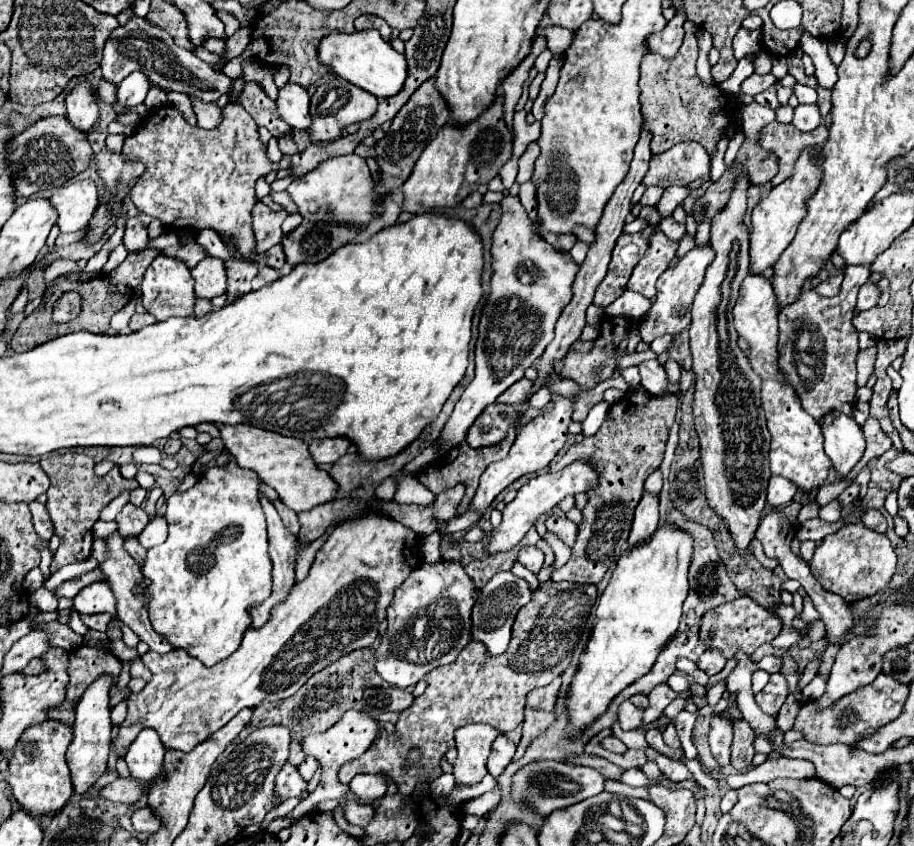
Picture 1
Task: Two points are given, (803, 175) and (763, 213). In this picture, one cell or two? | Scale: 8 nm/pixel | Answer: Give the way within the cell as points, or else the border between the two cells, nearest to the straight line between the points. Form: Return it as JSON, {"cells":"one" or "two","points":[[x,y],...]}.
{"cells":"one","points":[[764,222]]}

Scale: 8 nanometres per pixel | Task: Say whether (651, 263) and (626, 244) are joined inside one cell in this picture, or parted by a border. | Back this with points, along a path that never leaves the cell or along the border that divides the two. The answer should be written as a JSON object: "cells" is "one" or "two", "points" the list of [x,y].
{"cells":"two","points":[[627,289],[627,283],[631,278],[633,269],[645,256],[648,249],[648,240],[650,240],[652,232],[656,232],[657,229]]}

